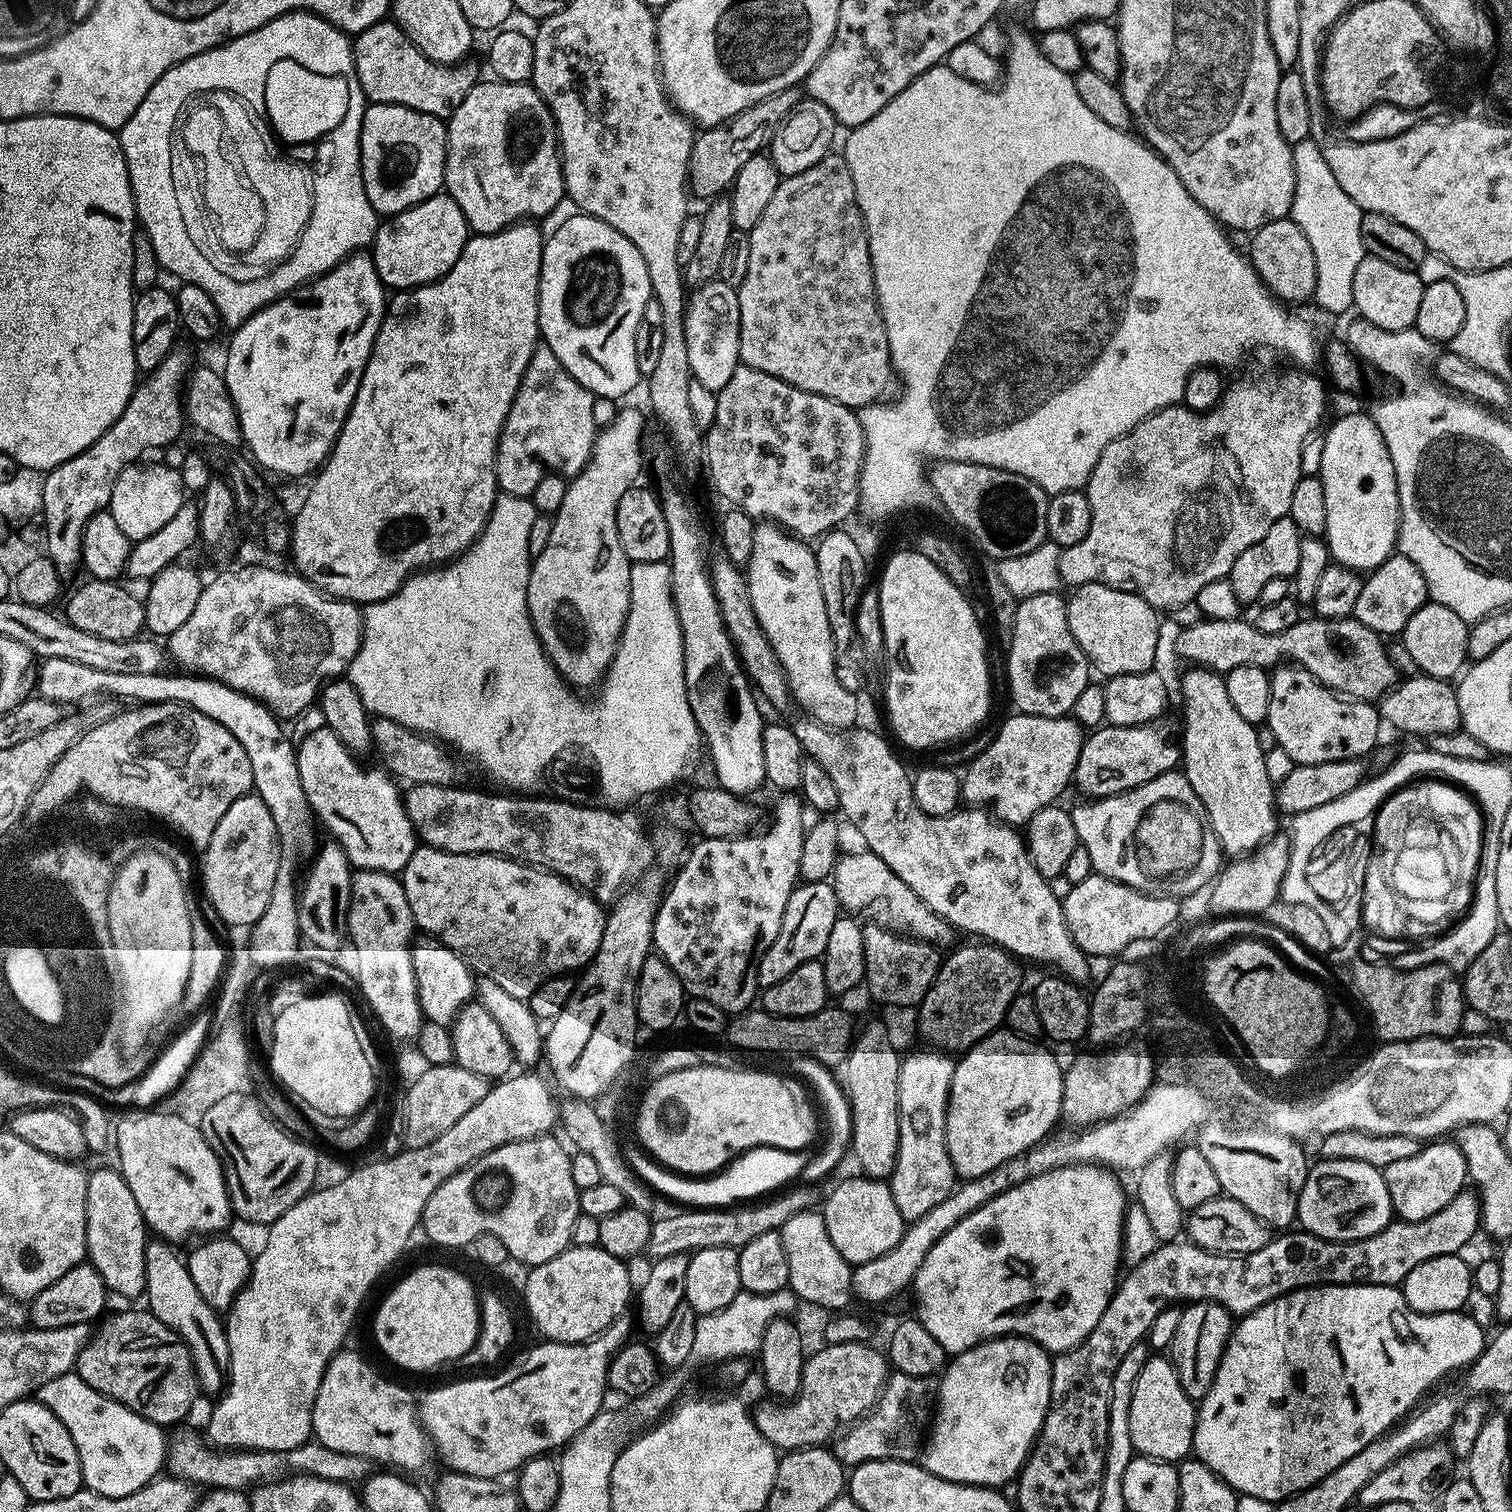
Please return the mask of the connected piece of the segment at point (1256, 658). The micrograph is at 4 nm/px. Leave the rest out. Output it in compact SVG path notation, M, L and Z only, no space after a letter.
M1317 616L1302 618L1294 626L1282 631L1280 634L1265 634L1258 630L1253 621L1244 621L1244 618L1233 620L1211 620L1200 618L1197 624L1184 628L1176 640L1176 652L1189 665L1207 669L1209 672L1223 674L1234 670L1234 666L1258 666L1268 670L1284 661L1296 661L1301 668L1315 677L1320 684L1326 685L1332 691L1355 700L1379 701L1385 693L1394 688L1398 682L1398 671L1388 656L1387 647L1380 634L1362 626L1355 618L1340 620L1322 619Z

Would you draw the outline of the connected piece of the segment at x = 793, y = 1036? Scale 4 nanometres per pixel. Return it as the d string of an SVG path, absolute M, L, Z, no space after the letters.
M826 1006L818 1014L809 1016L772 1016L763 1010L742 1012L731 1017L726 1040L748 1052L790 1052L796 1056L812 1057L827 1066L840 1066L854 1039L854 1027L842 1009L832 1007Z

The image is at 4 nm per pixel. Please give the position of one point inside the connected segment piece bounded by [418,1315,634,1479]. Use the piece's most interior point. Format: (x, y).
(486, 1427)

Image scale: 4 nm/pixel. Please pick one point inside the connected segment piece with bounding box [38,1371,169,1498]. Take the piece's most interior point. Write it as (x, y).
(120, 1452)

